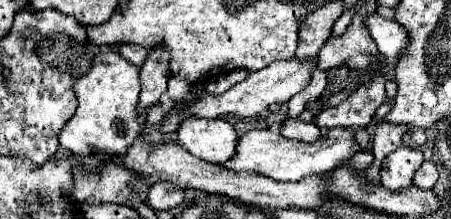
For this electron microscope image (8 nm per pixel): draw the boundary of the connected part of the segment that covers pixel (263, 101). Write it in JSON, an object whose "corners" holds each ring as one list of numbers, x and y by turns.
{"corners":[[297,57,289,59,289,61,279,61,279,63,271,63,269,67,261,69,261,71,253,71,247,75,247,79,243,79,241,83,233,85,229,91,225,91,223,95,207,95,195,103,191,103,189,107,185,107,183,111,175,111,171,109,169,115,165,115,163,121,163,133,165,133,165,141,169,141,169,135,177,131,181,119,189,117,189,115,199,115,199,117,207,117,207,119,215,119,221,115,237,115,239,119,247,119,253,115,259,115,261,111,265,111,271,103,287,103,293,95,297,95,299,91,303,91,303,87,307,87,307,83,311,83,311,71,317,67,315,61,299,61]]}

